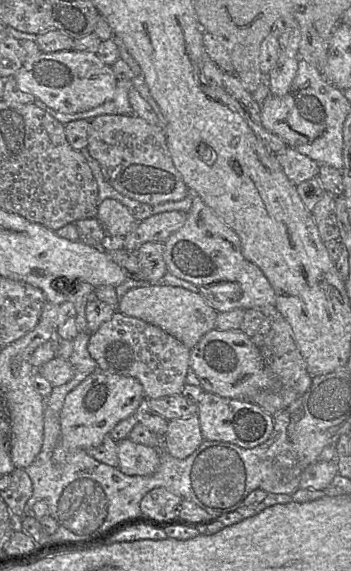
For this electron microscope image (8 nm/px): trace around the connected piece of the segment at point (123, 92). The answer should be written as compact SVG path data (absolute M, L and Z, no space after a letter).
M117 80L116 91L114 97L106 101L105 103L92 108L90 110L78 113L61 113L58 112L42 101L35 99L34 102L37 102L40 106L47 109L50 113L59 117L62 121L67 119L74 119L83 117L83 119L90 120L96 116L104 114L115 114L115 115L134 115L132 108L129 103L129 91L132 88L132 81L126 80Z

